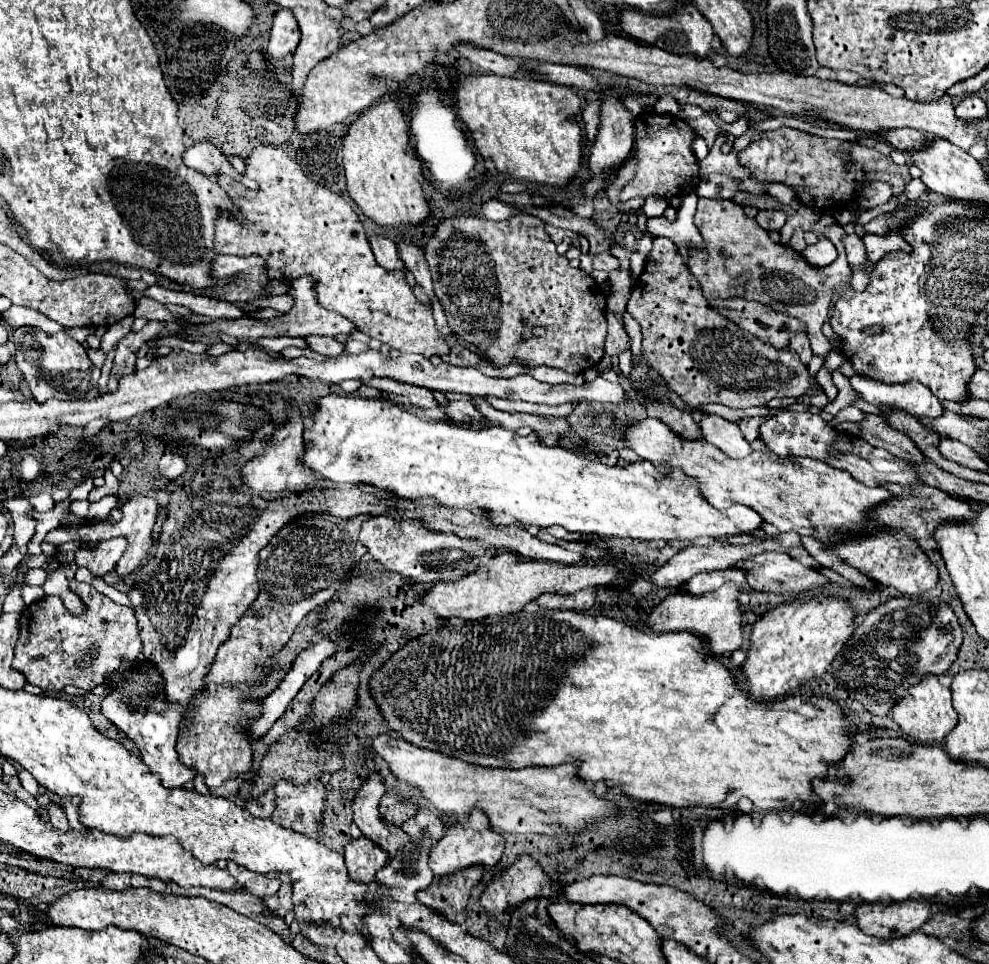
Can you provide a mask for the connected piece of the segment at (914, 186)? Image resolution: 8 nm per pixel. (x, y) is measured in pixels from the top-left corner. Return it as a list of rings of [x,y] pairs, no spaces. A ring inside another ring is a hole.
[[[915,178],[915,180],[911,180],[907,186],[905,186],[905,192],[903,192],[903,196],[907,198],[907,200],[919,200],[919,198],[923,198],[929,190],[927,188],[923,188],[921,186],[923,182],[919,180],[919,178]]]

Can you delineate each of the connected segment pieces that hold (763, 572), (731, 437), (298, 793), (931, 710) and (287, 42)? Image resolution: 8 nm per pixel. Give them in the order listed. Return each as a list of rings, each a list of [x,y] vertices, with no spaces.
[[[763,552],[763,554],[755,554],[747,560],[743,560],[741,570],[745,572],[745,578],[749,582],[749,586],[753,590],[761,590],[761,592],[777,592],[777,594],[785,594],[789,598],[797,598],[799,592],[805,592],[813,586],[823,586],[829,580],[825,576],[821,576],[819,572],[803,566],[801,562],[793,560],[789,554],[785,552]]]
[[[713,414],[703,416],[703,420],[699,422],[699,428],[707,442],[715,444],[731,458],[745,458],[751,452],[751,446],[743,438],[739,426],[721,416],[713,416]]]
[[[311,778],[303,786],[295,786],[289,780],[279,780],[279,784],[275,784],[275,792],[275,810],[271,814],[273,822],[299,834],[321,832],[325,786],[319,778]]]
[[[925,674],[921,678],[919,684],[909,686],[903,694],[901,700],[895,702],[895,706],[891,708],[891,716],[893,720],[901,726],[901,730],[905,734],[909,734],[911,738],[923,742],[923,744],[941,744],[943,738],[955,728],[957,716],[955,710],[951,706],[951,692],[949,688],[945,688],[937,676]]]
[[[279,10],[273,18],[271,38],[269,38],[269,54],[273,58],[285,58],[293,54],[299,44],[299,26],[295,16],[289,10]]]

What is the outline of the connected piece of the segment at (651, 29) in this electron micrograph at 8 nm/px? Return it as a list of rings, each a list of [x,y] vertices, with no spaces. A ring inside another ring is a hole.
[[[685,4],[685,6],[677,8],[673,14],[663,14],[663,16],[643,14],[637,10],[623,10],[623,12],[619,12],[617,18],[619,18],[623,32],[627,32],[631,38],[635,38],[643,44],[663,48],[667,52],[675,52],[675,54],[695,52],[699,56],[707,56],[711,50],[711,40],[715,36],[711,30],[711,24],[701,16],[701,12],[693,4]]]

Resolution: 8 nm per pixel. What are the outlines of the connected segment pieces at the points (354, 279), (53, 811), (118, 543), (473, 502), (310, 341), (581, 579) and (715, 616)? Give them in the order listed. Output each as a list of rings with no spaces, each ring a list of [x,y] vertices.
[[[255,146],[253,152],[245,158],[245,176],[259,184],[259,190],[249,190],[241,182],[221,174],[215,176],[221,188],[231,196],[235,204],[237,218],[227,218],[229,214],[223,210],[215,218],[215,242],[213,248],[217,254],[237,254],[237,256],[261,256],[267,266],[267,276],[279,282],[291,282],[299,276],[311,276],[315,282],[317,302],[325,310],[339,312],[343,318],[351,320],[357,330],[365,332],[369,338],[375,338],[389,348],[395,348],[403,354],[423,354],[425,358],[431,356],[445,356],[447,354],[447,340],[439,334],[431,306],[417,302],[411,286],[405,280],[401,270],[383,270],[369,248],[363,224],[353,210],[353,206],[341,196],[331,192],[329,188],[317,184],[315,180],[307,178],[301,166],[287,156],[285,150],[273,146]]]
[[[49,802],[49,806],[47,806],[47,814],[49,814],[49,820],[51,820],[51,824],[53,824],[55,828],[61,828],[61,830],[69,830],[69,828],[71,828],[69,822],[67,822],[65,810],[63,810],[59,804]]]
[[[111,538],[99,542],[95,548],[75,550],[75,562],[89,568],[95,576],[105,576],[121,558],[127,538]]]
[[[327,394],[317,400],[311,412],[311,428],[303,430],[305,454],[301,464],[311,472],[335,484],[371,484],[381,490],[389,490],[401,498],[421,500],[433,498],[443,506],[465,508],[465,510],[485,510],[495,526],[523,524],[523,526],[563,526],[569,532],[597,534],[597,536],[619,536],[619,538],[639,538],[639,540],[697,540],[699,536],[733,536],[751,534],[761,524],[761,516],[755,510],[735,504],[727,510],[715,510],[709,502],[699,496],[699,486],[691,478],[683,478],[679,470],[669,476],[657,478],[657,470],[651,462],[633,462],[627,466],[605,466],[599,460],[585,458],[563,446],[545,446],[539,442],[537,434],[519,436],[505,426],[485,426],[485,424],[447,424],[447,422],[427,422],[409,412],[405,406],[357,398]]]
[[[305,336],[307,346],[323,356],[331,356],[331,354],[341,354],[343,352],[343,344],[335,338],[327,338],[327,336]]]
[[[503,552],[493,556],[481,570],[467,574],[455,582],[437,582],[437,586],[423,596],[423,604],[441,620],[463,618],[463,620],[479,620],[495,614],[519,612],[531,600],[535,600],[543,592],[575,592],[583,588],[595,588],[599,584],[607,584],[619,572],[617,566],[611,564],[563,564],[563,562],[537,562],[525,560],[517,554]]]
[[[723,584],[719,590],[695,598],[691,594],[669,594],[649,616],[649,628],[653,632],[677,632],[687,630],[709,640],[715,654],[733,652],[741,648],[741,610],[739,610],[739,588],[735,584]]]

